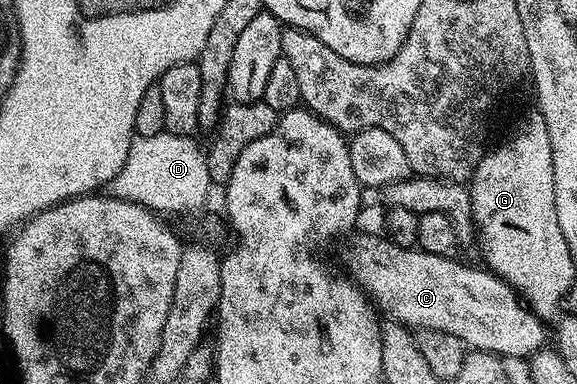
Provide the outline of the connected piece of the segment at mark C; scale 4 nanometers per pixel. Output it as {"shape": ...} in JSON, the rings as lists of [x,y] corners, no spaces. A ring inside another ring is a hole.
{"shape":[[[360,235],[348,247],[344,255],[344,263],[348,266],[347,274],[357,287],[372,300],[381,312],[396,318],[397,324],[409,329],[424,331],[441,331],[458,337],[465,348],[488,351],[510,359],[527,360],[545,346],[550,339],[550,331],[545,320],[537,317],[532,308],[513,291],[512,286],[504,279],[499,279],[491,271],[480,267],[467,267],[459,263],[459,258],[438,257],[434,253],[426,253],[411,247],[394,245],[386,237],[376,235]]]}

